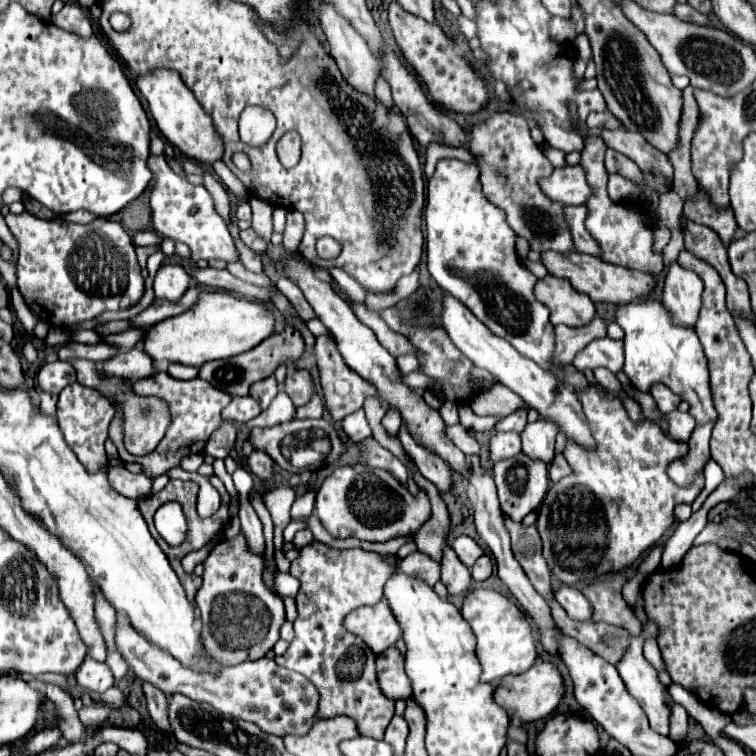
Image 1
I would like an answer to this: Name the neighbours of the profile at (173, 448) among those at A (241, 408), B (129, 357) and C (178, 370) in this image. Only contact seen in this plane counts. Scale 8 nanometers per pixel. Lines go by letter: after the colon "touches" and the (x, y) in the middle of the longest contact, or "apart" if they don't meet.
A: touches (224, 408)
B: touches (142, 378)
C: touches (180, 378)

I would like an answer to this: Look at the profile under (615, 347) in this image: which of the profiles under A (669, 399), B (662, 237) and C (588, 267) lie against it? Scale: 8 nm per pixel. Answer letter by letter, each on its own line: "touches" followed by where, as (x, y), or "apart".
A: apart
B: apart
C: apart

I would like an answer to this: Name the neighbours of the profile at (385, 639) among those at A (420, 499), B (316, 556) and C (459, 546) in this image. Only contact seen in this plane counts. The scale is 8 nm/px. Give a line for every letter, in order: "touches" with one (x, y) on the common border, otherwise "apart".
A: apart
B: touches (354, 634)
C: apart

